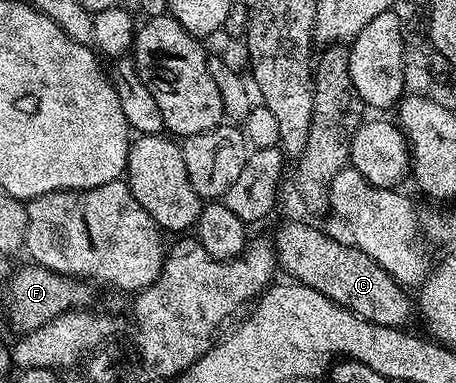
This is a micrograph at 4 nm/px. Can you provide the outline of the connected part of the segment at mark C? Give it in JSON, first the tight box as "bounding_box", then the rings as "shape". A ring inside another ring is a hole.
{"bounding_box":[274,223,414,328],"shape":[[[284,223],[274,238],[276,262],[288,274],[285,276],[314,288],[360,318],[374,325],[407,328],[412,315],[414,319],[413,296],[411,299],[401,283],[386,273],[378,261],[362,253],[359,247],[345,243],[331,239],[326,232],[308,223]]]}

